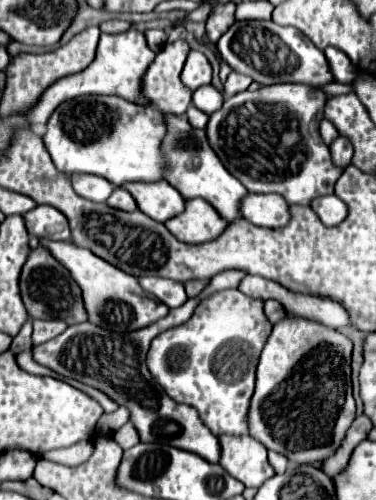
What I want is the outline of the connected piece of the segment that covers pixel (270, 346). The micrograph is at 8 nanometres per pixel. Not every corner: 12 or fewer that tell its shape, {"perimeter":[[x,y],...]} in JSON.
{"perimeter":[[280,319],[248,429],[318,465],[354,421],[352,341]]}

